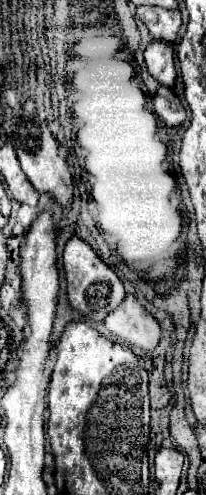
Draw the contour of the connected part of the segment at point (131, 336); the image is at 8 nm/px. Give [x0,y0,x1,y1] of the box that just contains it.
[104,294,160,352]

